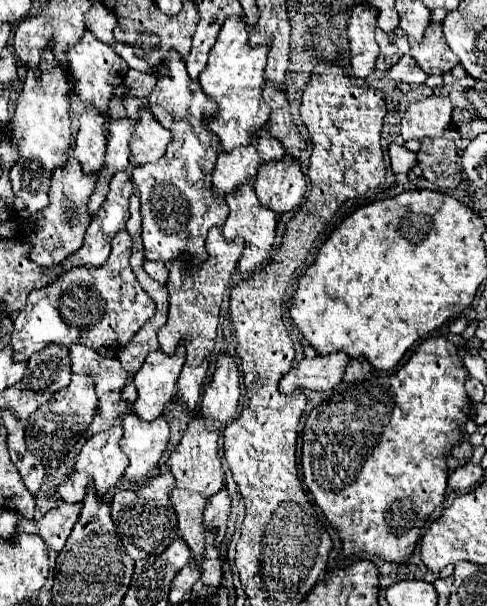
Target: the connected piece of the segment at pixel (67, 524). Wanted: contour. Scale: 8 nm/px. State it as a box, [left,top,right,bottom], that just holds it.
[18,503,80,551]

